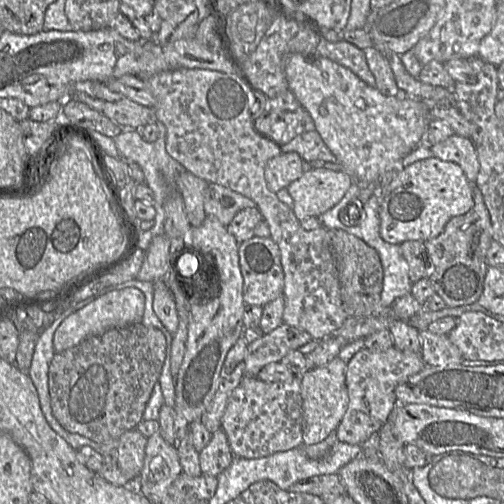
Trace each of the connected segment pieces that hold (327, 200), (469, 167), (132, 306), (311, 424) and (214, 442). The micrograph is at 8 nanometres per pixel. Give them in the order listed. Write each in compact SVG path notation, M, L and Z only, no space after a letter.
M311 169L286 189L293 199L292 210L301 221L333 208L354 183L345 171Z
M454 134L434 144L430 149L433 157L458 164L463 169L467 179L474 184L480 164L475 144L471 139Z
M137 288L106 292L61 322L53 339L55 352L63 352L78 345L88 337L103 334L113 328L142 323L144 309L145 296Z
M338 356L327 364L308 368L301 376L302 438L303 445L309 446L325 440L335 431L348 406L346 387L347 362Z
M222 428L216 430L208 444L199 452L199 464L204 475L218 476L232 462L234 455Z

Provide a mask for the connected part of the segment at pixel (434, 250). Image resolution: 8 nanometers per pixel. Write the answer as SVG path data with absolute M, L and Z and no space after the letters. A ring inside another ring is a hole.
M473 185L474 205L467 213L453 217L443 232L425 242L432 261L432 271L428 276L435 294L441 297L447 308L455 308L477 303L482 295L484 280L489 268L487 251L493 241L492 224L482 192Z

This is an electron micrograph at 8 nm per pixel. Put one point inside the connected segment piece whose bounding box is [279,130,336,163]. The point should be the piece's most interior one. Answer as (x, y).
(310, 146)

